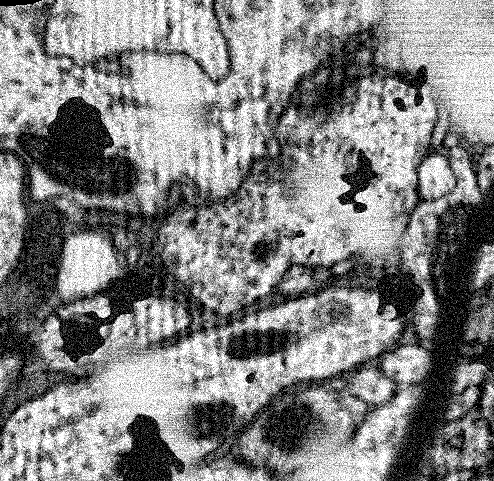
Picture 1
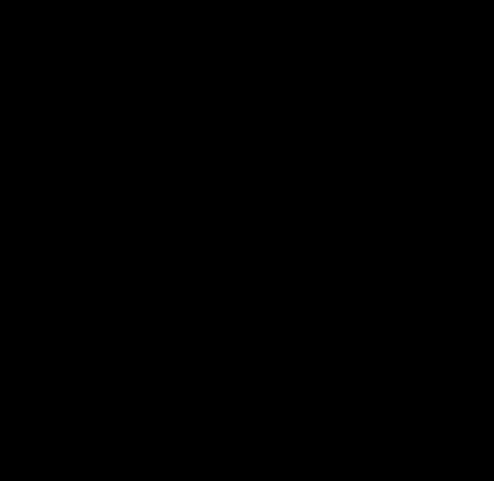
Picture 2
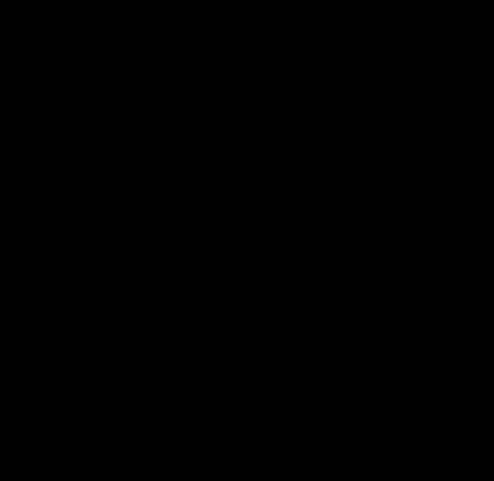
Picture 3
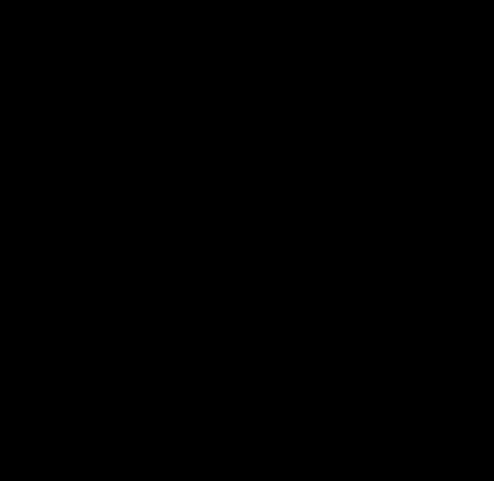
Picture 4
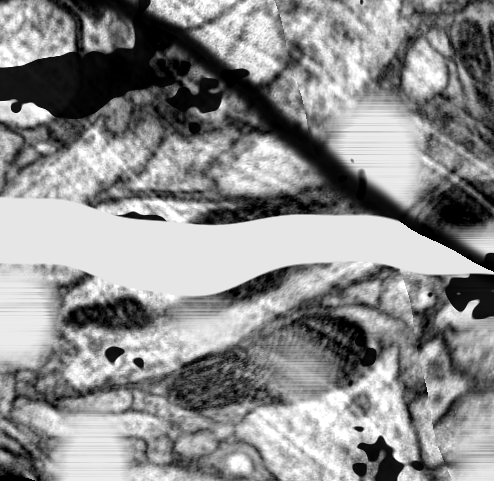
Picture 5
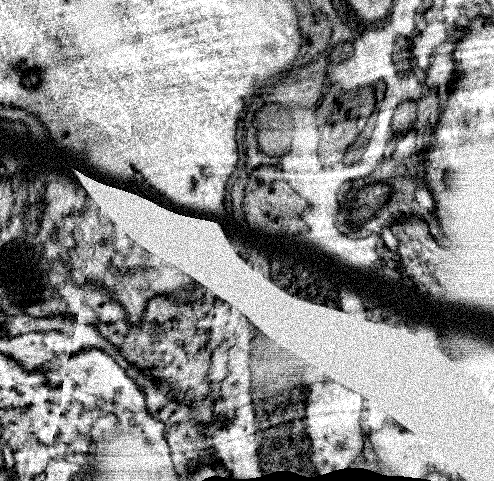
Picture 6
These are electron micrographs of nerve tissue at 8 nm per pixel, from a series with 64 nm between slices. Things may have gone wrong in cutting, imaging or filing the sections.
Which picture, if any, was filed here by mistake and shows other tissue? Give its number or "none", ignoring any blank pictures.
6

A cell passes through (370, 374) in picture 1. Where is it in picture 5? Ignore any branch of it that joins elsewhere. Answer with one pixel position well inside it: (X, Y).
(362, 291)

